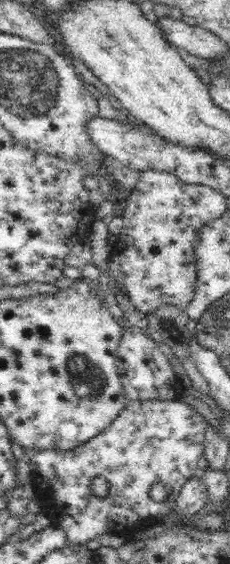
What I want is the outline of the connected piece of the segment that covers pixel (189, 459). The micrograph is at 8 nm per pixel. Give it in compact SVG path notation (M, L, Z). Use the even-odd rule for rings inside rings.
M180 398L173 401L133 400L127 401L123 411L105 429L95 433L82 445L70 449L23 446L24 459L32 473L32 489L35 497L41 501L41 513L65 532L67 543L83 545L91 539L97 539L102 533L113 531L130 535L129 538L137 537L154 520L156 514L166 515L178 509L179 492L189 479L197 477L197 463L204 452L205 423L203 416ZM95 477L106 479L109 494L105 497L94 495L91 491L91 481ZM155 483L163 483L167 491L163 501L155 501L151 497Z

